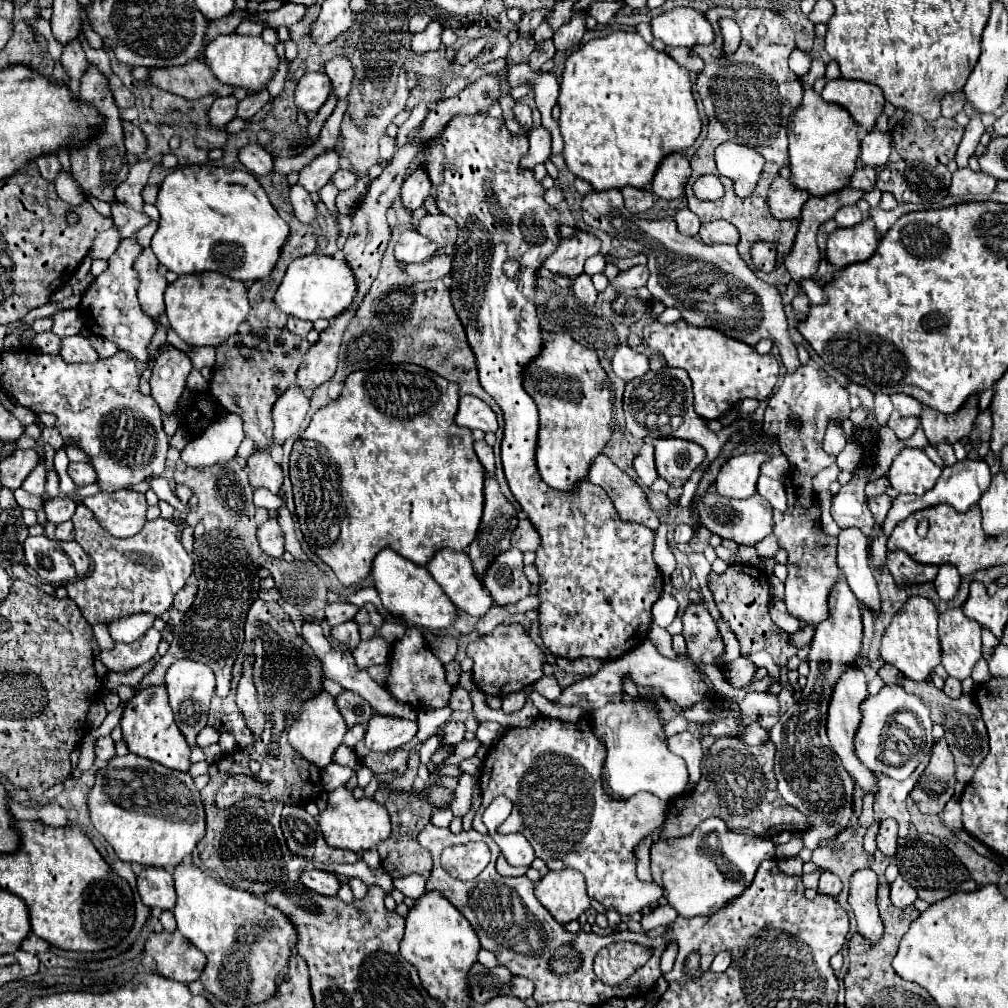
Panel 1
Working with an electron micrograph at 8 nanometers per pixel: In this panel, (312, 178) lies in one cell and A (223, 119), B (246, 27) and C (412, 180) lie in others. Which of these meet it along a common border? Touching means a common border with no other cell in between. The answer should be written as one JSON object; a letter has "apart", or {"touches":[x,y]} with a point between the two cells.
{"A":"apart","B":"apart","C":"apart"}

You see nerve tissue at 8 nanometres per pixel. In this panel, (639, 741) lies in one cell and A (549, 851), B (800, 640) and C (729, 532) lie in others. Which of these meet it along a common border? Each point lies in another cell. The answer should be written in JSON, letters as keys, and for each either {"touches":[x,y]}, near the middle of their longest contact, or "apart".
{"A":{"touches":[603,770]},"B":"apart","C":"apart"}

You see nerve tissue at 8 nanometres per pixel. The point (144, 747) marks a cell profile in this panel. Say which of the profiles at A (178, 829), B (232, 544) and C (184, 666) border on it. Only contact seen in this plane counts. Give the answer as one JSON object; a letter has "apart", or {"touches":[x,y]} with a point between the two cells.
{"A":{"touches":[157,762]},"B":{"touches":[151,684]},"C":{"touches":[174,718]}}

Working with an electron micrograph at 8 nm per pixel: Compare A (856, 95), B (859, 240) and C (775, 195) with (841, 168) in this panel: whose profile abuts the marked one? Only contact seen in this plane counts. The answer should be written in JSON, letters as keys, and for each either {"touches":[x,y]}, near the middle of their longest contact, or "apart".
{"A":{"touches":[842,107]},"B":"apart","C":{"touches":[799,188]}}

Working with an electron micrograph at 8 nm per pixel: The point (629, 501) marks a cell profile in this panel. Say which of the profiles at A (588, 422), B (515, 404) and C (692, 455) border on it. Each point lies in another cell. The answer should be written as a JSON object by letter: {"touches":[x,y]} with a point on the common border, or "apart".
{"A":{"touches":[590,462]},"B":{"touches":[614,508]},"C":"apart"}

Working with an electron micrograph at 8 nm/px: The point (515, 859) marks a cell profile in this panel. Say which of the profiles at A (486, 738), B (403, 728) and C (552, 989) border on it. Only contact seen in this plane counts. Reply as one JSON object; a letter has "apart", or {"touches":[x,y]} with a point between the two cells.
{"A":"apart","B":"apart","C":{"touches":[496,843]}}

